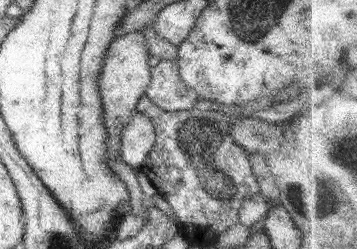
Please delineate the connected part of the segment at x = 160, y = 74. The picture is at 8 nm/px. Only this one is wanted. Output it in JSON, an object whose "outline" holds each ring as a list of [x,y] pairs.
{"outline":[[[160,60],[156,66],[151,67],[151,83],[145,92],[145,102],[160,106],[160,108],[166,111],[186,111],[186,109],[192,109],[200,99],[187,84],[182,82],[178,71],[179,67],[175,60]]]}

